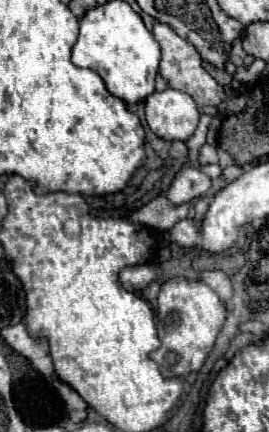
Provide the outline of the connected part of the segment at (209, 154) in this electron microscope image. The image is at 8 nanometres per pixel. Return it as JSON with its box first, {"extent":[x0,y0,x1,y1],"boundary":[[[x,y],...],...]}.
{"extent":[199,144,217,164],"boundary":[[[205,144],[199,150],[199,162],[201,164],[215,164],[217,162],[217,148],[211,146],[211,144]]]}

